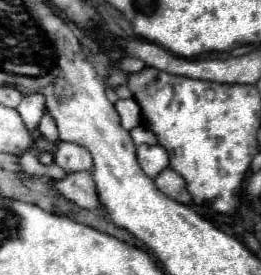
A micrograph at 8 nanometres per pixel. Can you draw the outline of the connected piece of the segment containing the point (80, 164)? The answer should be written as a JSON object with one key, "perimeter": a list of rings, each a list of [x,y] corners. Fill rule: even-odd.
{"perimeter":[[[60,142],[58,150],[54,154],[54,162],[64,170],[64,172],[80,172],[80,170],[92,170],[92,158],[90,152],[78,144],[70,142]]]}

